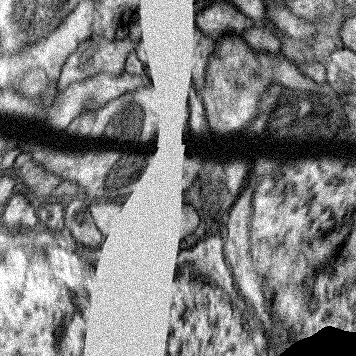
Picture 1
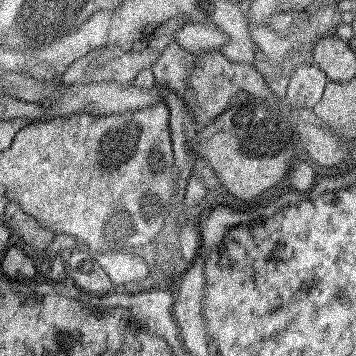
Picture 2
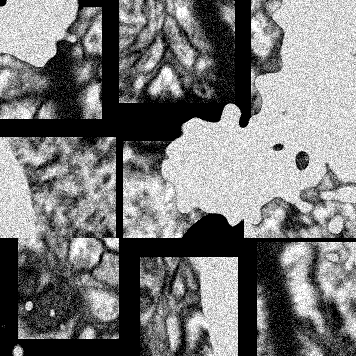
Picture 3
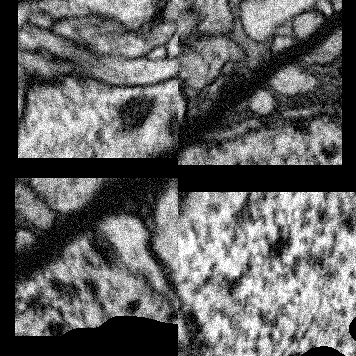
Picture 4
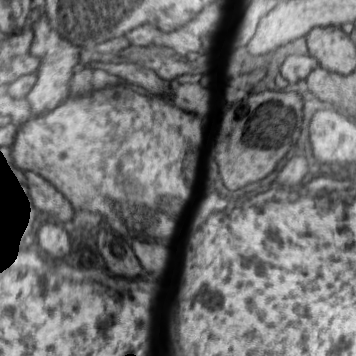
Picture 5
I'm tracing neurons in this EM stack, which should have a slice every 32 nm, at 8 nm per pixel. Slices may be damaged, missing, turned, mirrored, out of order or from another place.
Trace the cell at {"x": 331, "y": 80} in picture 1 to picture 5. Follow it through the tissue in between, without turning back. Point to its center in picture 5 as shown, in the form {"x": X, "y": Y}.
{"x": 296, "y": 68}

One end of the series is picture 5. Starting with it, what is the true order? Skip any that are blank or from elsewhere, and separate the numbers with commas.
5, 4, 3, 2, 1

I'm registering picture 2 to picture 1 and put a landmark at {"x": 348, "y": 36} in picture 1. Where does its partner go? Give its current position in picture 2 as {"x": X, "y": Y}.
{"x": 319, "y": 55}

